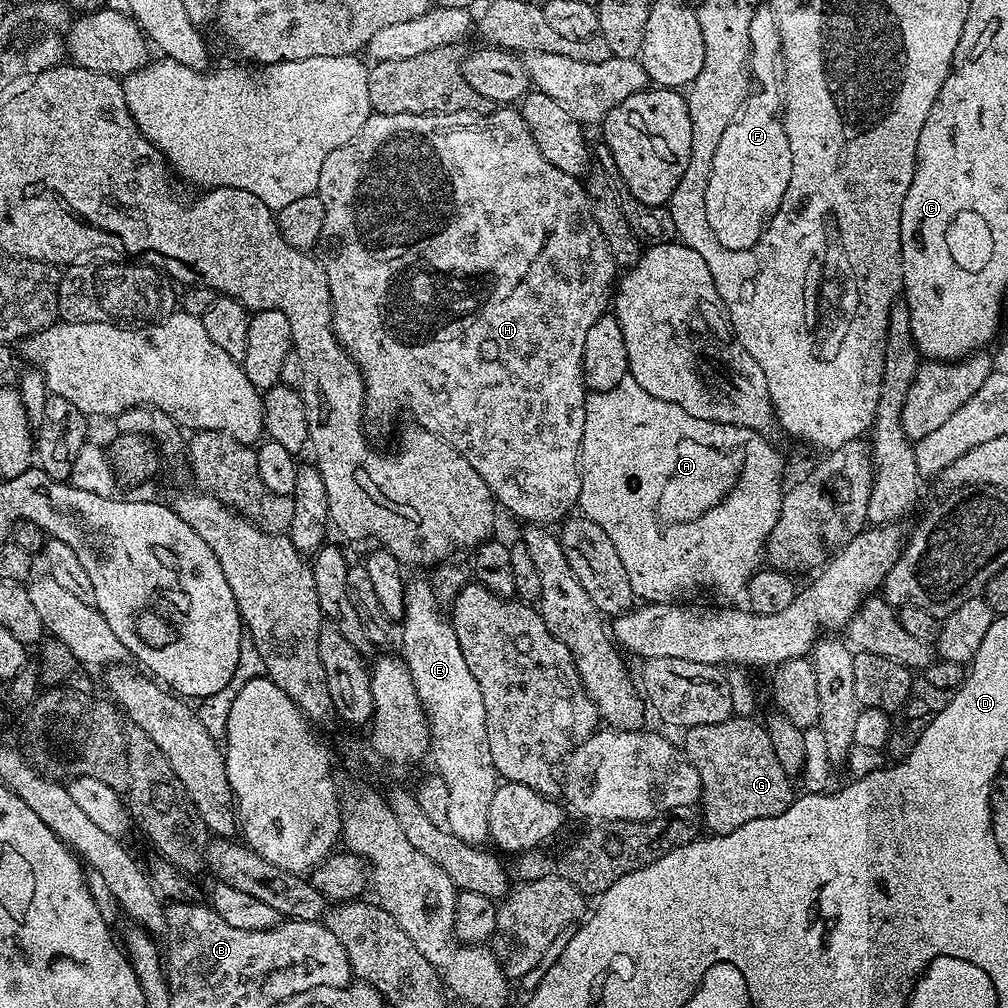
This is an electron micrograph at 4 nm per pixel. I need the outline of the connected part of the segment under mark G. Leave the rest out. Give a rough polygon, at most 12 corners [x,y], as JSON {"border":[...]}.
{"border":[[752,716],[694,726],[709,833],[782,814],[794,799]]}

